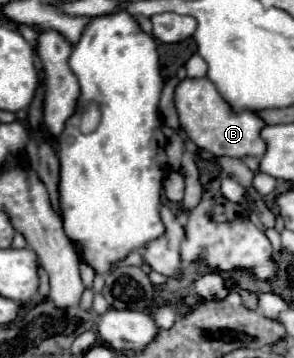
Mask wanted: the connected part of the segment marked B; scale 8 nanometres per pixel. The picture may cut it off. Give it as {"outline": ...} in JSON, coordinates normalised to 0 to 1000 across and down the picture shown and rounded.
{"outline":[[[622,221],[595,243],[588,282],[616,355],[677,416],[697,416],[738,439],[772,433],[806,444],[833,433],[888,439],[901,427],[901,399],[881,383],[881,366],[901,344],[861,310],[793,310],[711,221]]]}

